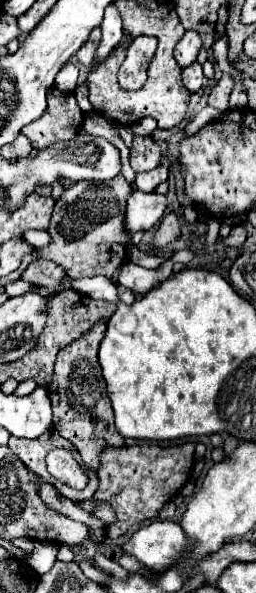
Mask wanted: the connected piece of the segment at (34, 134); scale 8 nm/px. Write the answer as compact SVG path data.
M56 86L48 92L48 108L34 122L22 128L22 134L30 138L36 150L46 148L58 140L74 140L84 122L84 112L78 108L72 92L64 94Z

